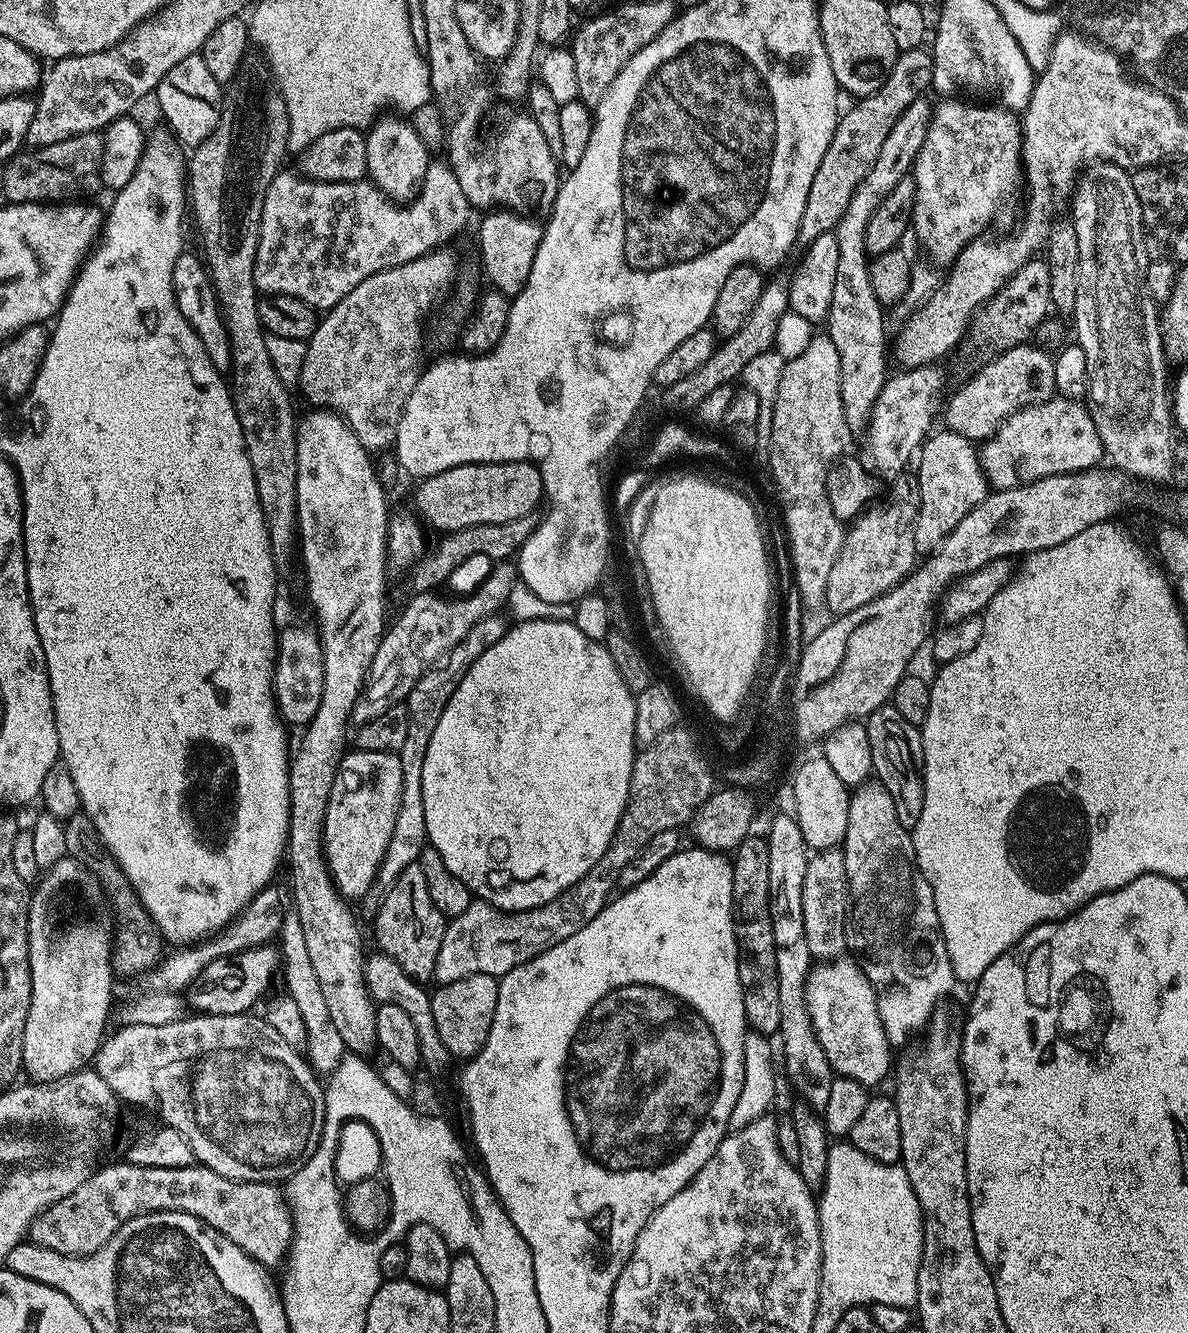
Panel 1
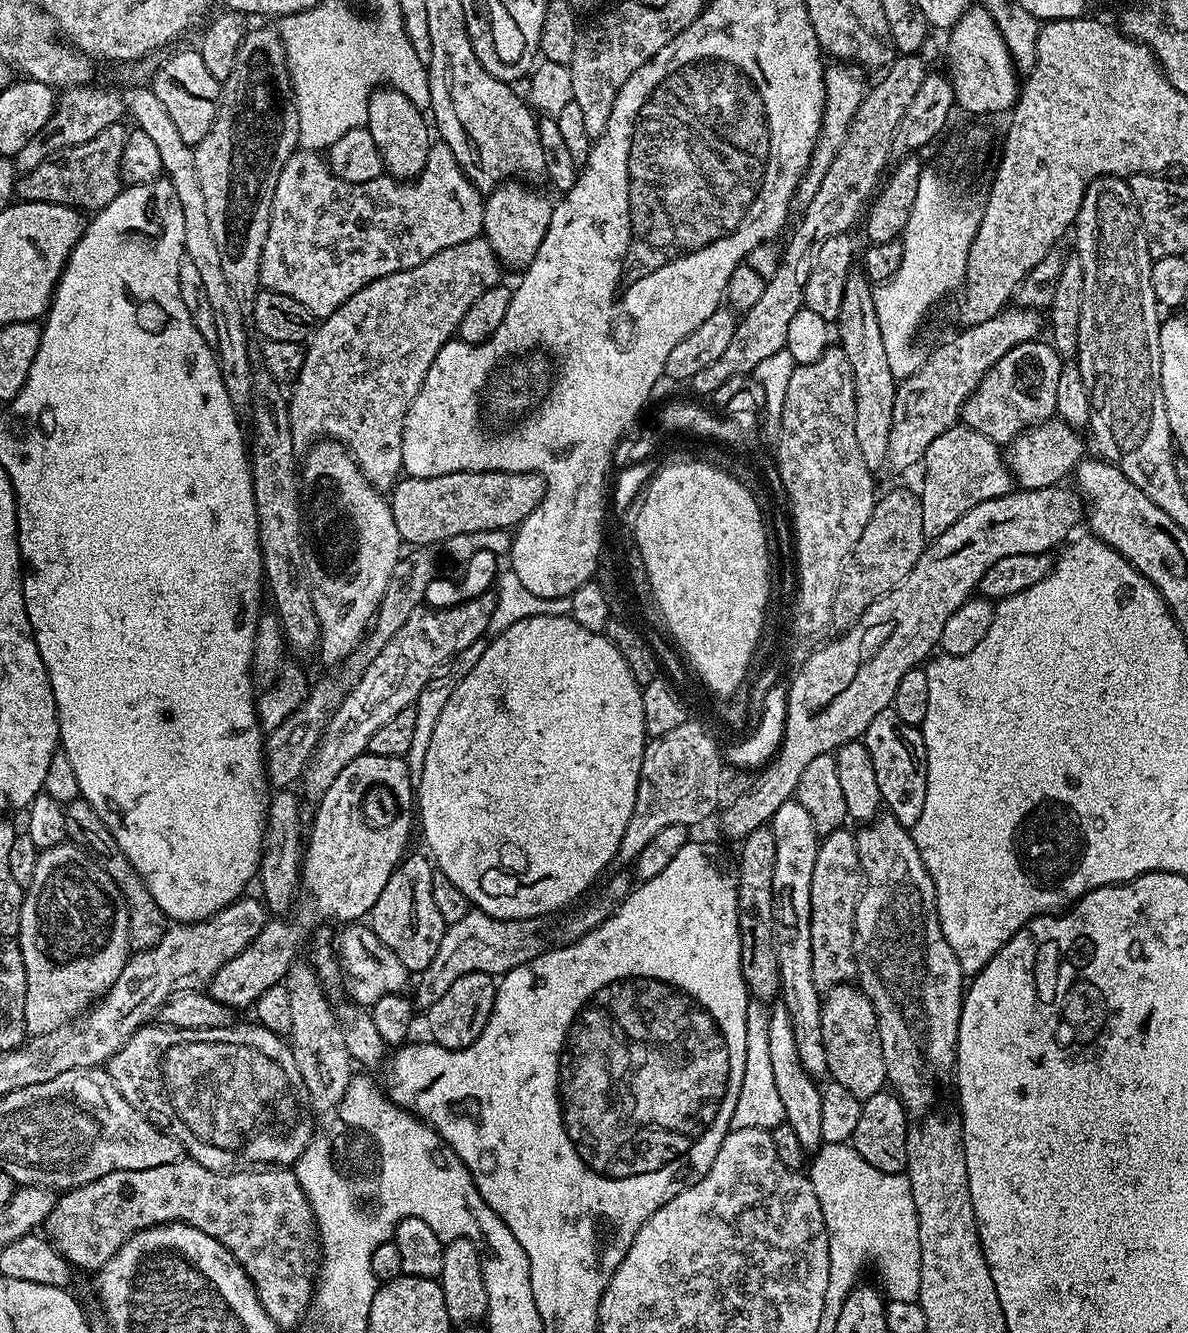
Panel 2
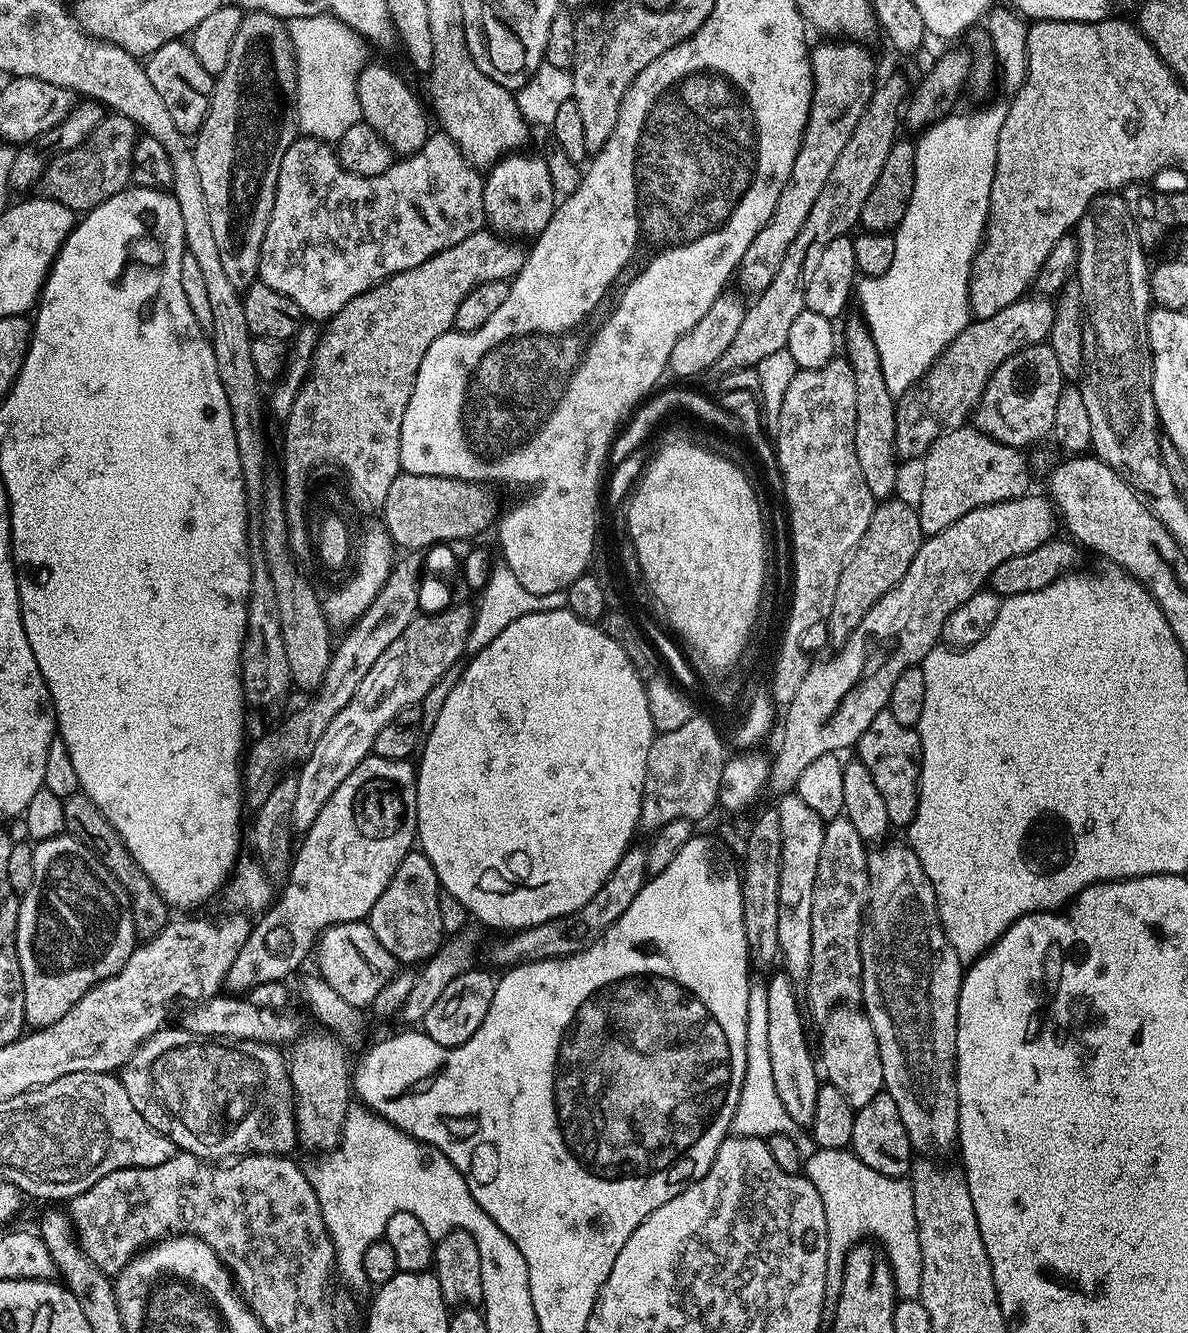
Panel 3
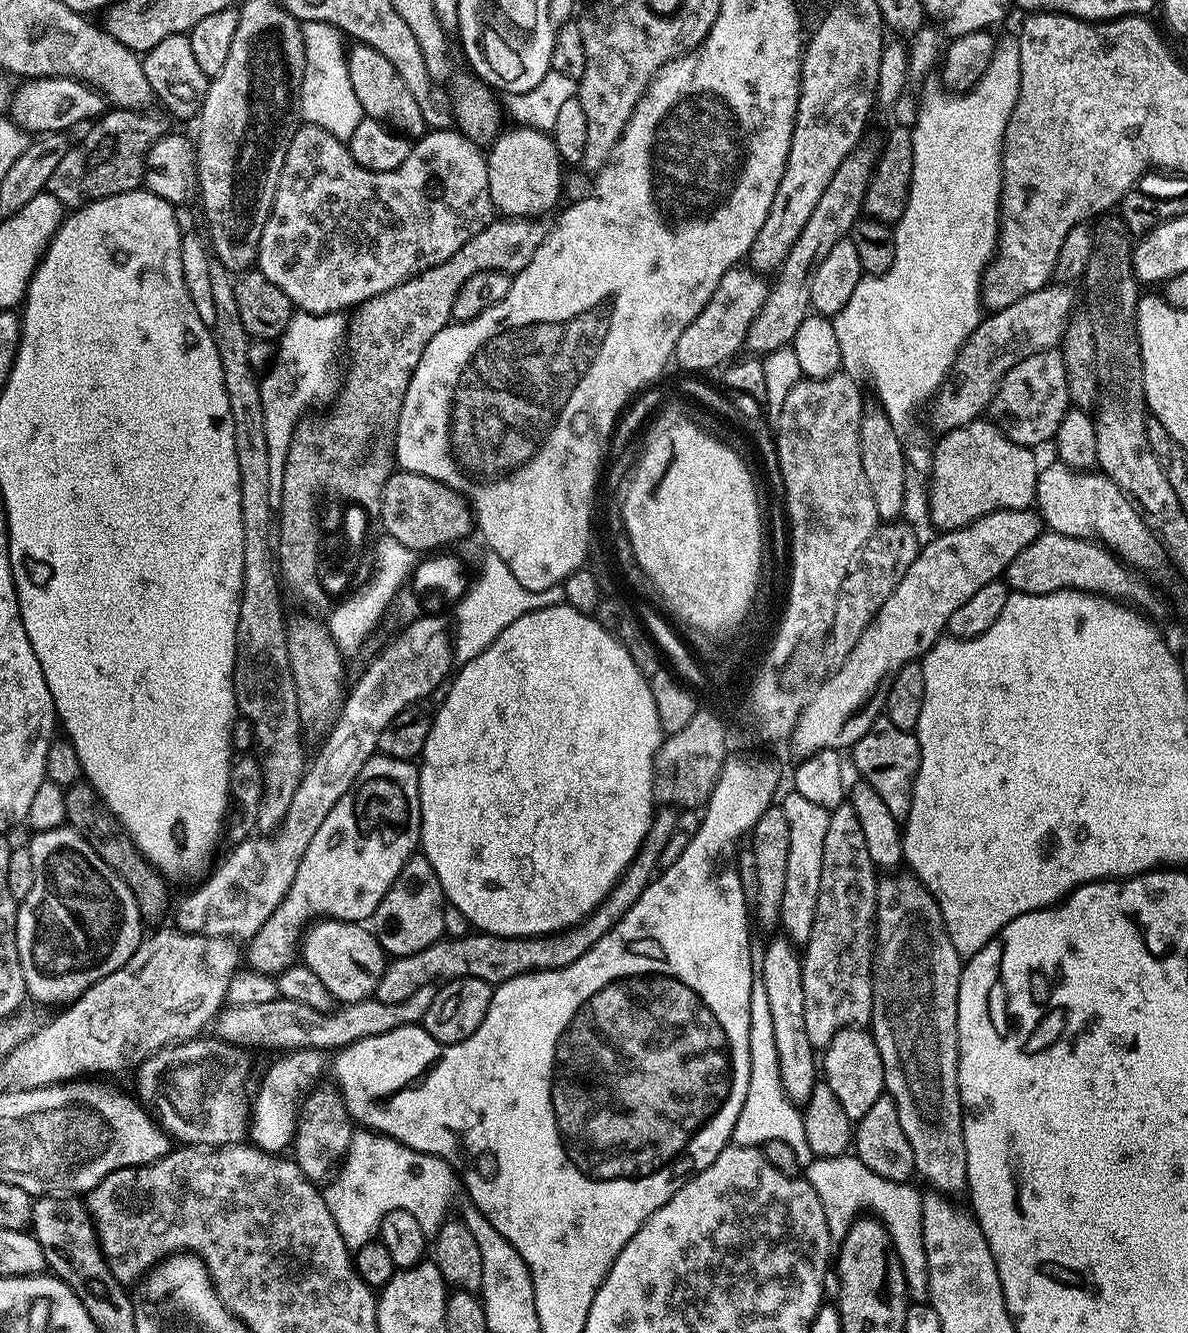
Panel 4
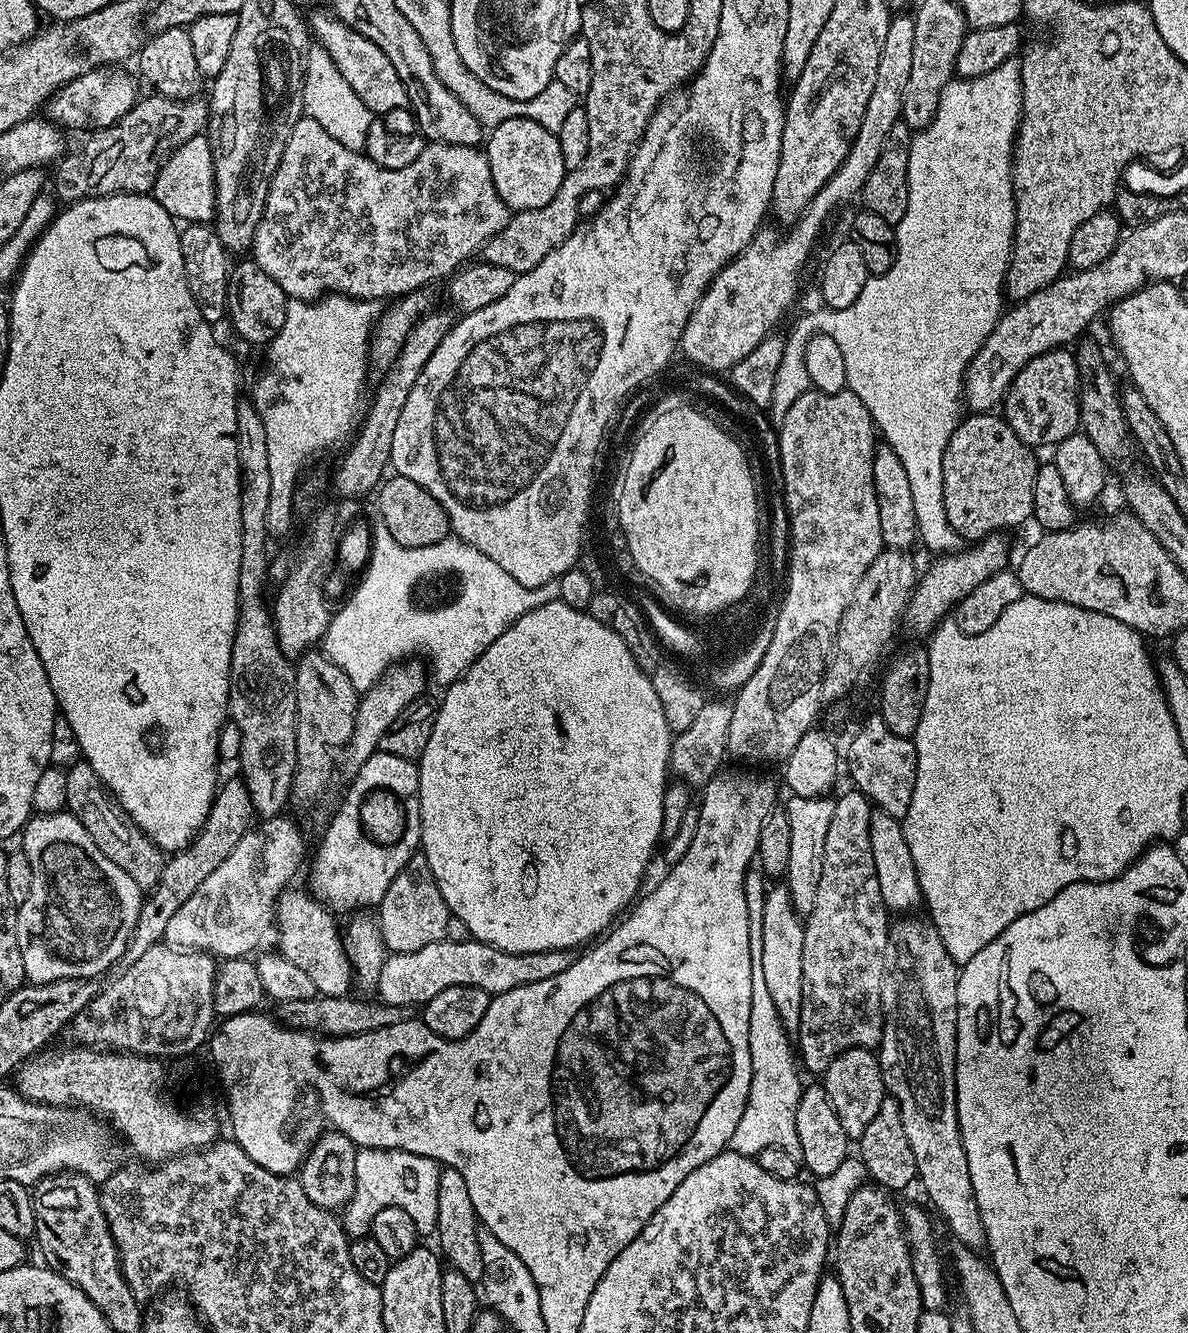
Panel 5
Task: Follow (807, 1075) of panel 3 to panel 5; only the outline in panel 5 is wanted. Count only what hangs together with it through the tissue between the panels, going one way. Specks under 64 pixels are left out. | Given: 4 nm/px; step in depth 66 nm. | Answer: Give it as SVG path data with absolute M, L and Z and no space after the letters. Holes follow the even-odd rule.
M776 882L764 896L764 905L760 908L760 932L758 928L758 950L762 954L762 979L770 989L770 999L778 1009L778 1018L790 1034L799 1033L802 1018L802 950L804 949L804 925L799 912L794 910L794 902L788 893L787 883Z

